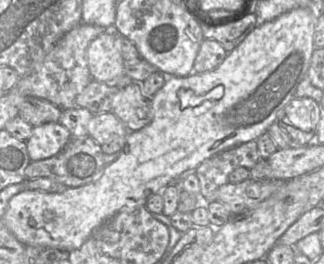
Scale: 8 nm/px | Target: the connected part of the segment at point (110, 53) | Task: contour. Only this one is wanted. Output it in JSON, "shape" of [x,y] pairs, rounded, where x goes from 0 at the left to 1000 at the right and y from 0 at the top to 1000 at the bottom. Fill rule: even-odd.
{"shape":[[[352,95],[346,117],[318,117],[278,159],[265,223],[284,299],[333,322],[370,322],[370,337],[389,314],[383,223],[361,182]]]}

